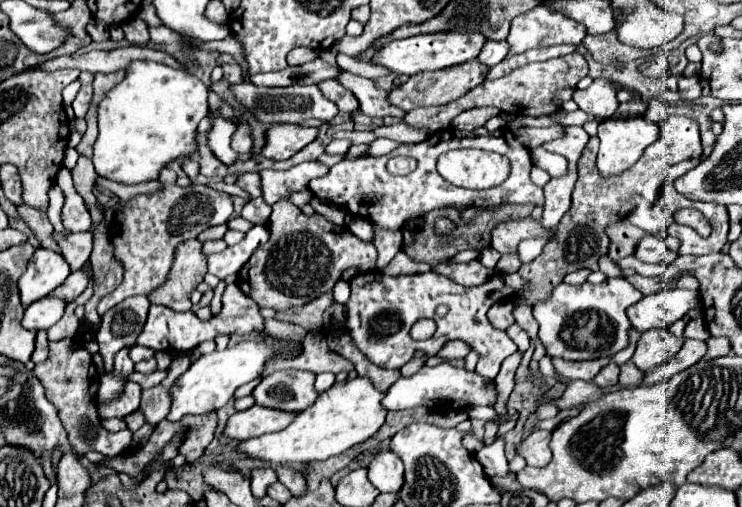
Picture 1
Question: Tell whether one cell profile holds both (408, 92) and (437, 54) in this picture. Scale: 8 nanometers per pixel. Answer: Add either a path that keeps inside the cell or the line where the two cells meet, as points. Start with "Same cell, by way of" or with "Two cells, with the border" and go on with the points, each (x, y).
Two cells, with the border (405, 78), (425, 71), (440, 71), (441, 69), (447, 69), (447, 67), (462, 65), (471, 61), (471, 59), (477, 58)

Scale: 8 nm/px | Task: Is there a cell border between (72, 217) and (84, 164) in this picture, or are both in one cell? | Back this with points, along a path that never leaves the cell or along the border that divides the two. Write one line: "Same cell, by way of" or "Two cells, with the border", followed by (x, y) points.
Two cells, with the border (72, 170), (71, 174), (75, 189), (83, 197), (92, 217), (92, 229), (90, 231)

